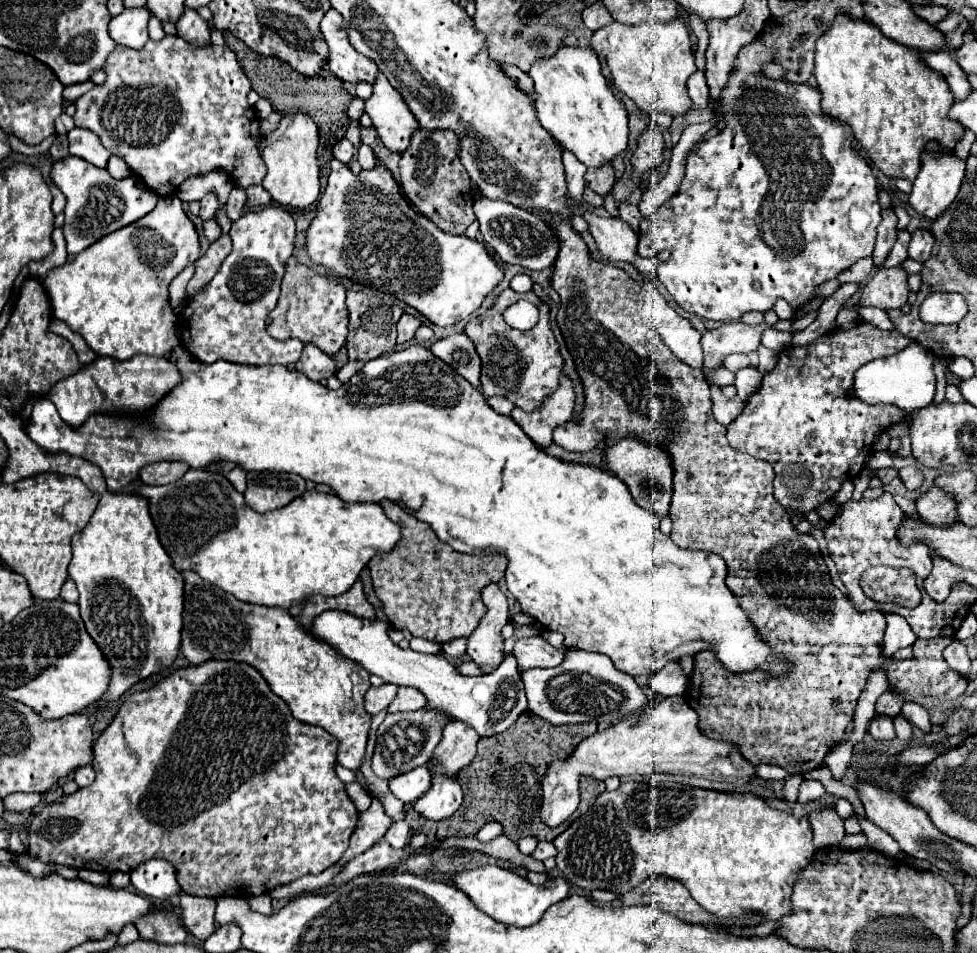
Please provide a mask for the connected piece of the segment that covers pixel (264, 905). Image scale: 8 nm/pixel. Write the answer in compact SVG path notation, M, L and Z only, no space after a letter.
M269 893L258 896L249 896L247 900L252 910L264 915L271 915L273 913L272 898Z

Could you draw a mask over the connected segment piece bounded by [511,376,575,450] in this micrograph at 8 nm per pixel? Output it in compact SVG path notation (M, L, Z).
M561 376L559 388L543 402L543 406L537 412L523 412L521 408L515 408L511 412L511 418L523 428L523 432L537 442L541 450L549 448L553 444L553 428L559 424L571 420L573 416L573 400L575 392L571 386L571 380L567 376Z

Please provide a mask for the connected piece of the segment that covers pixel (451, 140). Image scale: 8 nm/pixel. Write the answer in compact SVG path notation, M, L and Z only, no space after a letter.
M417 130L409 150L401 154L401 188L405 198L415 210L427 216L435 226L447 234L463 234L463 230L475 220L471 210L471 180L465 172L459 154L459 140L453 132L429 132Z

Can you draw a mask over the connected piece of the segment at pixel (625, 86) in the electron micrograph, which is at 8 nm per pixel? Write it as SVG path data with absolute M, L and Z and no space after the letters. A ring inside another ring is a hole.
M675 18L667 24L643 22L637 26L613 22L593 34L591 48L593 52L605 56L611 70L611 88L631 98L650 117L653 114L683 116L693 106L687 96L685 82L687 76L697 68L693 60L689 30L681 18Z

